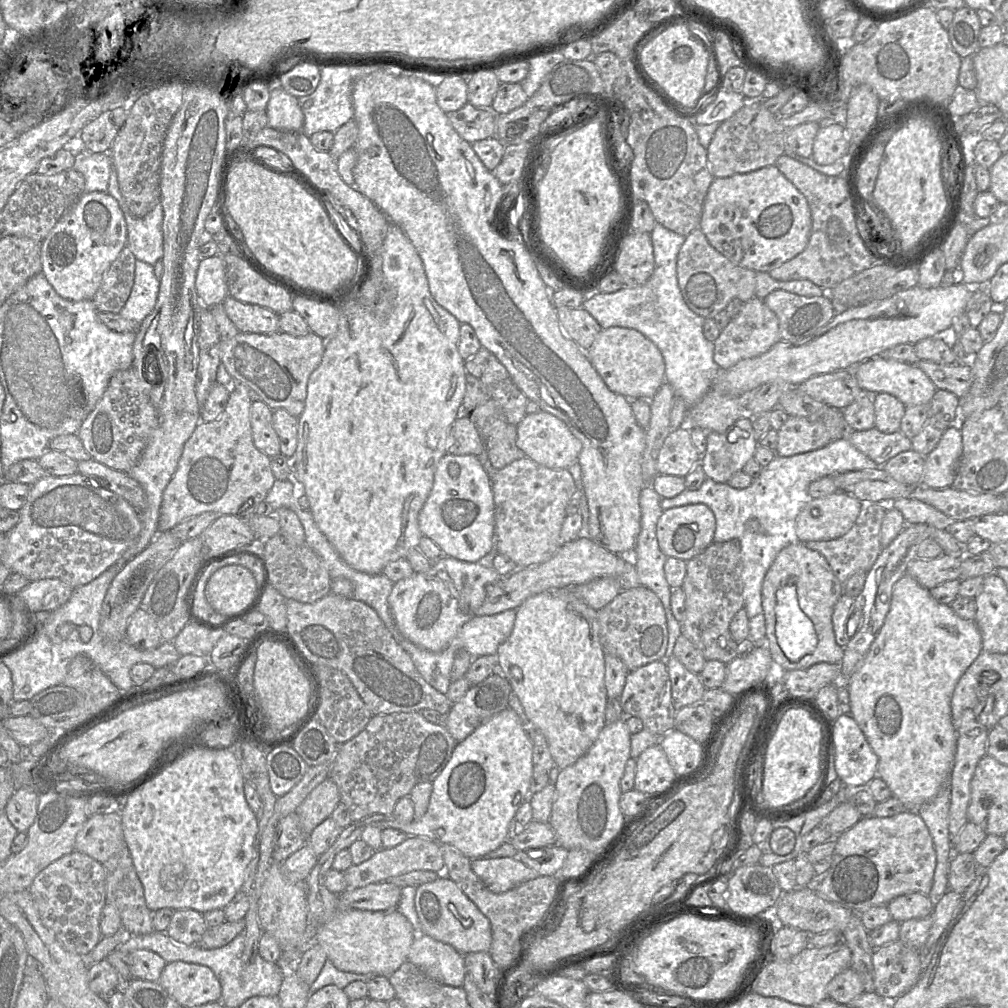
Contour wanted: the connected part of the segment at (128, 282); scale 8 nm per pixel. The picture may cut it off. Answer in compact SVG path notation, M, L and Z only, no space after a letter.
M127 245L103 275L92 298L99 312L119 313L128 300L134 284L136 257Z

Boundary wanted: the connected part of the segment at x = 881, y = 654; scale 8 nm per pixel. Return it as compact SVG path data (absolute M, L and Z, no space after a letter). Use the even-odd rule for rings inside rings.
M906 573L894 585L890 610L863 662L858 670L845 681L849 692L850 715L857 722L871 748L878 756L877 776L887 783L893 797L898 798L906 810L917 810L922 804L933 799L945 785L949 785L957 745L957 731L952 721L951 699L959 679L982 650L982 635L975 620L965 620L959 617L950 605L937 602L930 594L930 590L920 585L916 579Z

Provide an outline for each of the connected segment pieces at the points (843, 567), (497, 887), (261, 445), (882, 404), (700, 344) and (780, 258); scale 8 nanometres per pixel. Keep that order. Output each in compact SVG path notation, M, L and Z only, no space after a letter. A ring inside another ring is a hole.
M863 503L855 524L846 534L832 540L809 541L805 543L806 547L819 552L826 559L841 583L845 583L859 571L868 572L883 549L880 533L887 505L886 503Z
M512 857L471 859L471 868L493 893L504 893L539 876L521 860Z
M262 400L252 403L250 423L256 448L269 457L280 454L279 436L273 427L273 410Z
M884 392L874 394L873 402L875 427L886 434L900 430L906 406L895 396Z
M657 222L650 236L655 264L649 280L644 285L623 287L613 293L591 293L586 296L582 308L591 314L602 330L611 327L631 328L652 341L663 356L665 382L672 387L674 398L682 398L690 408L712 388L723 370L713 360L714 344L703 335L705 319L688 308L678 286L677 257L686 237Z
M774 166L714 178L704 199L699 229L709 244L732 263L769 272L808 245L812 217L804 195Z

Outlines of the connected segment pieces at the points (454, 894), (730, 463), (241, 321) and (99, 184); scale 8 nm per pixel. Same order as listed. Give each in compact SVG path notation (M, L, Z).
M446 875L416 888L415 908L421 923L421 933L446 943L462 955L489 952L492 930L489 919Z
M743 415L726 432L707 432L707 447L701 456L700 464L706 478L719 483L727 483L737 472L742 471L745 464L754 456L759 445L752 428L752 417Z
M230 295L222 304L226 314L240 332L272 334L281 331L279 315L266 307L244 303Z
M86 150L76 151L72 167L85 178L85 192L106 192L112 171L109 153L93 153Z

